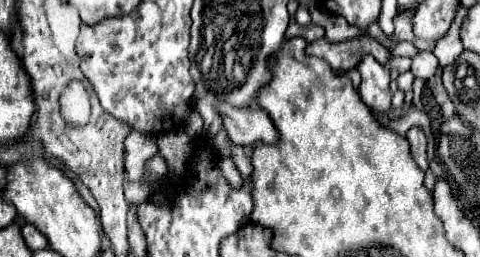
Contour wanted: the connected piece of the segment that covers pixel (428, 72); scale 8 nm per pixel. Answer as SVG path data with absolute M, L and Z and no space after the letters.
M422 51L420 55L412 57L412 75L418 77L418 79L424 79L424 81L430 81L436 71L438 71L438 59L430 53L430 51Z

